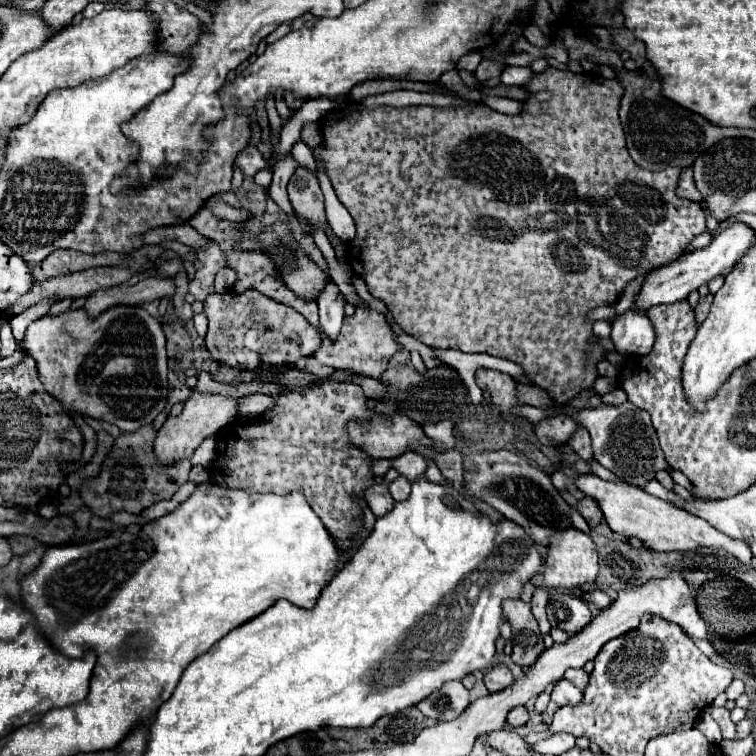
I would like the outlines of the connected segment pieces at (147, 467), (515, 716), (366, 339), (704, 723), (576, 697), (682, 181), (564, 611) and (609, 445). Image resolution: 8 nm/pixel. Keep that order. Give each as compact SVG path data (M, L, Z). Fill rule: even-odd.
M148 425L132 435L122 433L116 439L108 459L102 465L98 479L88 481L88 487L80 491L84 503L92 509L94 515L102 519L110 519L110 515L118 511L128 511L138 515L144 509L152 507L154 503L162 499L170 499L178 491L178 487L188 481L188 473L192 469L190 461L182 461L172 467L160 467L160 465L156 467L156 457L152 451L154 437L156 437L156 431L152 429L152 425Z
M516 707L516 709L512 709L512 711L508 713L508 723L510 723L512 727L524 727L524 725L528 723L528 711L526 711L526 707Z
M356 309L356 315L352 317L344 317L342 323L342 331L338 335L336 341L332 341L326 333L320 333L322 337L322 345L320 349L314 353L314 359L322 365L330 365L334 369L342 369L342 367L354 367L364 371L366 375L380 379L382 373L388 367L388 361L394 353L402 351L402 345L396 341L390 325L386 323L384 315L380 315L378 311L364 311L364 309Z
M702 713L700 719L698 719L698 723L696 723L696 727L698 727L710 741L714 741L714 743L720 743L720 741L722 741L720 727L718 727L718 723L712 719L710 713Z
M560 679L554 689L552 689L552 701L556 701L558 705L564 705L564 703L578 703L582 699L582 691L576 689L570 681L566 679Z
M688 167L688 169L682 169L680 179L678 179L676 195L678 195L680 199L684 199L684 197L686 197L686 199L692 199L692 201L702 203L702 199L700 199L700 195L698 195L696 187L694 187L694 183L692 183L692 169L690 169L690 167Z
M556 591L550 595L546 611L548 611L550 625L564 629L568 635L582 631L588 625L588 621L592 619L588 603L580 597L564 593L564 591Z
M630 401L618 407L600 405L596 409L584 409L574 413L574 419L590 431L594 459L622 481L636 487L644 487L650 479L654 479L656 471L668 467L664 453L660 451L656 431L650 423L650 415L632 405Z

